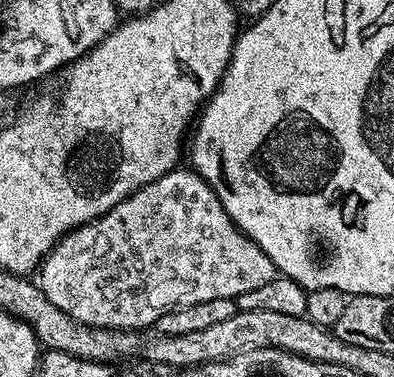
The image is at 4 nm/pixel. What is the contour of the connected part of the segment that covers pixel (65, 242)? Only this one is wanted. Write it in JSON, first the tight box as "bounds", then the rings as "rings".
{"bounds":[37,167,277,331],"rings":[[[176,167],[171,172],[161,175],[161,179],[141,187],[133,195],[129,195],[121,203],[117,203],[117,207],[113,207],[105,215],[98,217],[96,221],[91,221],[79,229],[74,229],[72,233],[66,233],[47,252],[47,257],[43,260],[42,265],[39,266],[37,284],[39,290],[47,296],[55,307],[61,307],[61,311],[65,311],[65,315],[77,319],[77,323],[99,329],[134,329],[143,331],[154,326],[155,320],[162,313],[177,311],[181,307],[193,307],[193,303],[209,303],[209,299],[229,299],[230,297],[238,299],[249,291],[257,291],[257,287],[265,287],[265,283],[269,283],[276,276],[277,270],[273,259],[269,259],[269,255],[265,255],[265,251],[261,251],[261,247],[257,247],[257,243],[253,243],[253,239],[246,237],[232,223],[231,216],[227,214],[225,207],[217,199],[211,184],[205,179],[201,179],[201,175],[190,167]]]}

